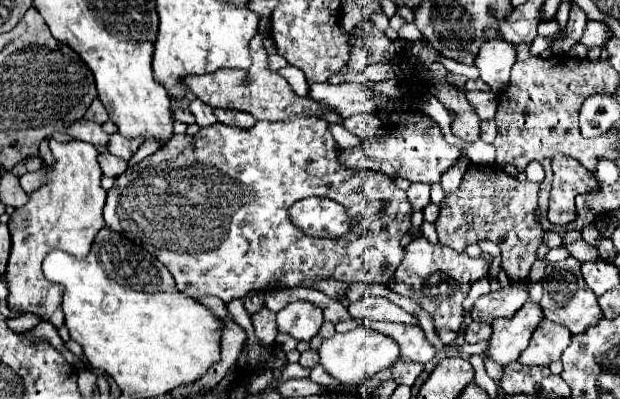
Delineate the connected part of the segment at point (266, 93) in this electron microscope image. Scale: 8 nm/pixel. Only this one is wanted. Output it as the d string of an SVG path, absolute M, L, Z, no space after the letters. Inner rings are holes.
M258 31L256 37L250 41L250 57L252 57L252 67L248 73L244 71L230 71L230 69L220 69L210 75L192 75L186 77L184 83L186 87L206 105L218 107L218 109L234 109L234 111L244 111L254 115L256 121L288 121L290 117L306 117L306 115L316 115L322 117L322 105L318 105L314 99L302 99L298 97L288 81L280 77L276 71L270 71L266 67L266 49L262 45L264 33ZM250 77L252 83L244 83L244 79Z

